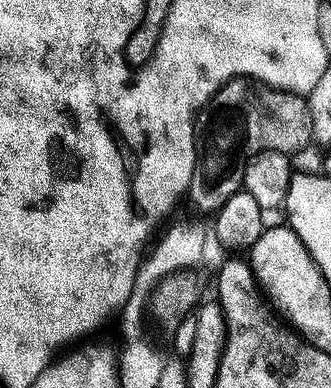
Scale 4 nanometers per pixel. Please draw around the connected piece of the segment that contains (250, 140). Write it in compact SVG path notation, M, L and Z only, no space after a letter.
M248 78L233 80L213 99L212 112L215 123L233 125L230 128L215 129L210 134L209 141L206 144L204 141L204 155L197 161L193 171L193 181L187 193L187 200L190 200L201 212L218 213L233 195L242 191L245 170L249 167L250 160L256 156L261 156L265 152L282 152L284 156L292 157L293 152L301 152L308 144L314 143L312 110L306 97L299 96L296 92L281 92L278 88L271 88L267 84L254 82Z

